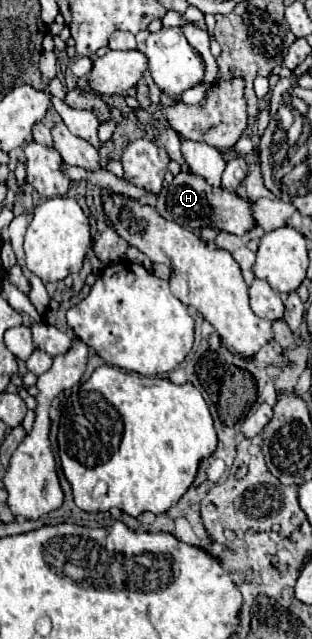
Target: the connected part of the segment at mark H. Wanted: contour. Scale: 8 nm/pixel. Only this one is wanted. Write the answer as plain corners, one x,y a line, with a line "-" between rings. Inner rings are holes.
178,174
174,180
160,190
156,210
162,218
170,218
172,222
188,228
188,230
198,230
206,226
214,226
218,230
226,230
232,234
242,236
254,226
254,216
250,210
250,200
240,198
238,194
232,194
222,188
214,188
206,184
204,178
196,174

